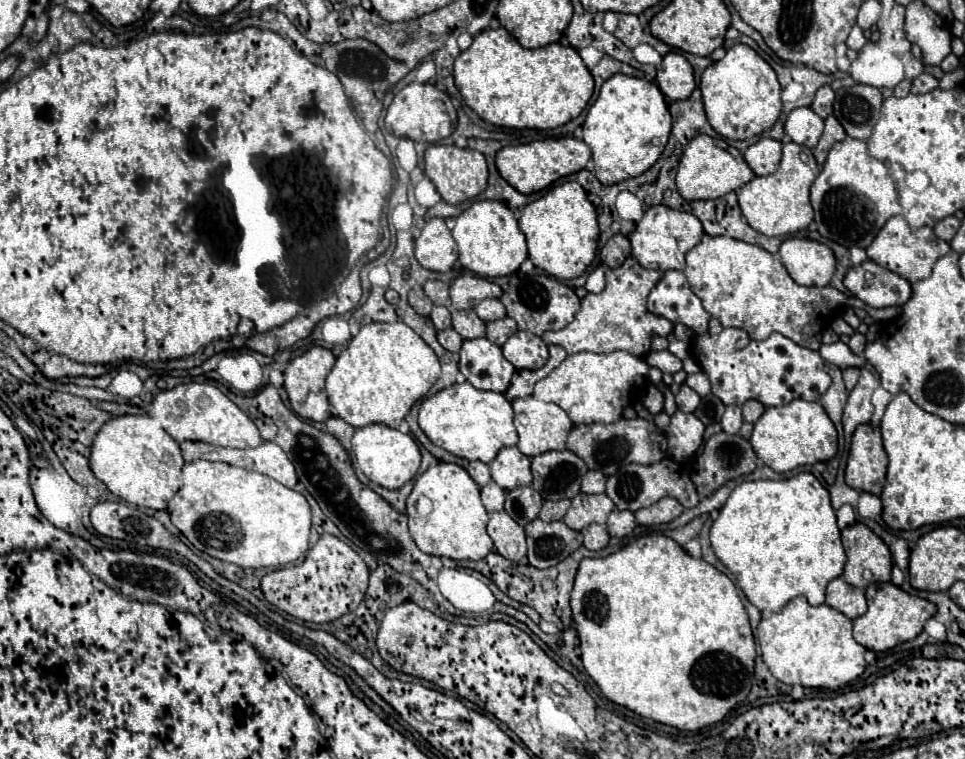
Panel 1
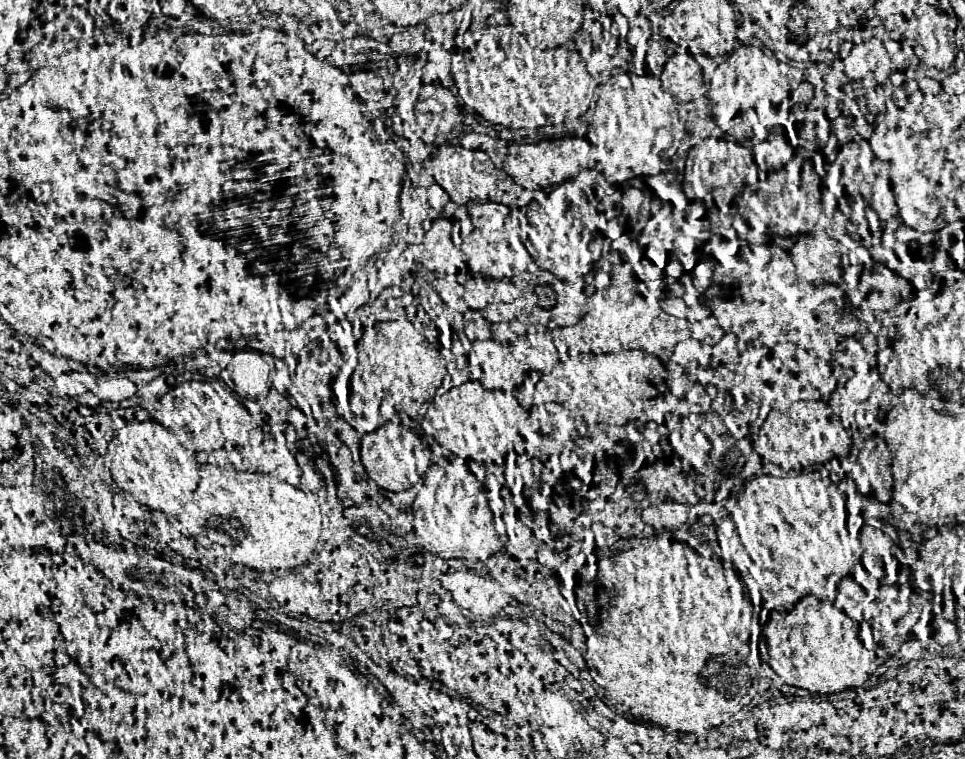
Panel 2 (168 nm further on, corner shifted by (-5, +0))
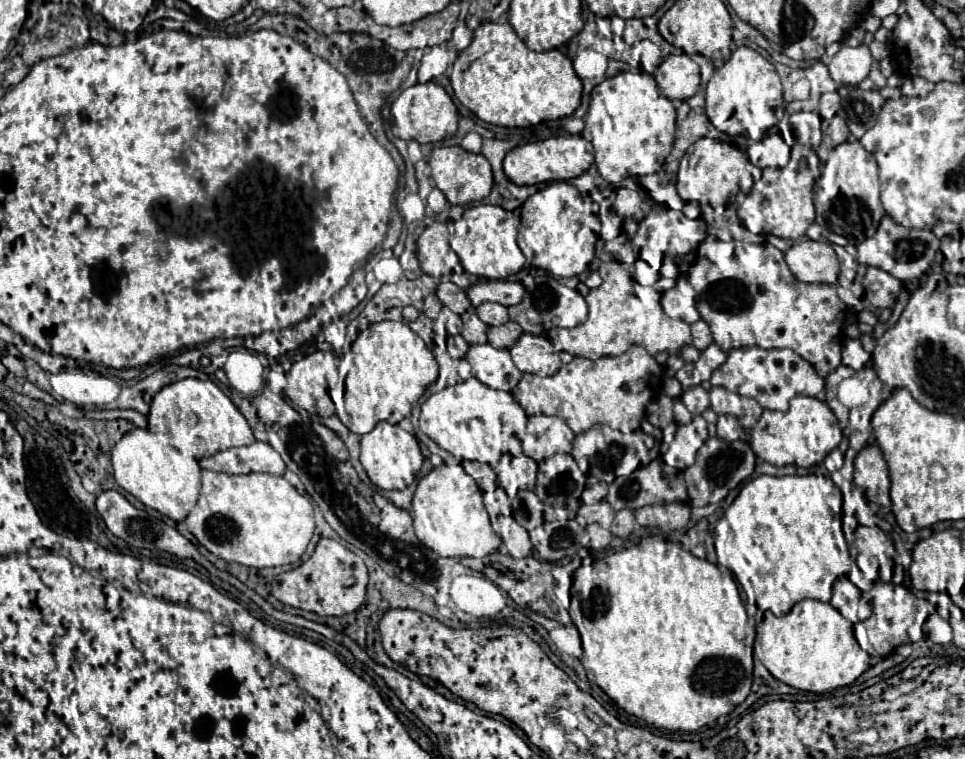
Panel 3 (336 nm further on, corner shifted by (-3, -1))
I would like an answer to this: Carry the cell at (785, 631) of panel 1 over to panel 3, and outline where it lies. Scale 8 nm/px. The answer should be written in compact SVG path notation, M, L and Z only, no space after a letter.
M804 599L792 607L790 613L776 617L772 613L764 613L764 621L756 628L754 641L754 658L758 659L778 681L812 693L826 693L832 689L846 687L854 683L868 667L870 667L870 655L860 649L852 623L844 619L830 603L822 603L816 599Z

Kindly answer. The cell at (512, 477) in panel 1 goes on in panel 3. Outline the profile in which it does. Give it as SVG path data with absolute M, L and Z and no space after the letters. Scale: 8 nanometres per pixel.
M504 455L496 469L498 485L504 487L504 491L508 493L510 499L514 499L518 495L518 491L536 487L536 471L538 471L538 465L530 457Z

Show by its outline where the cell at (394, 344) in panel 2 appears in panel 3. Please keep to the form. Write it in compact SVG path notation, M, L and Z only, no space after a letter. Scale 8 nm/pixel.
M380 321L372 323L366 331L358 335L352 343L351 351L341 358L339 380L330 397L335 405L335 413L340 421L356 435L370 433L380 421L388 421L392 425L400 423L404 417L412 413L418 399L424 395L426 387L432 385L438 377L438 363L432 351L424 345L424 341L402 321Z

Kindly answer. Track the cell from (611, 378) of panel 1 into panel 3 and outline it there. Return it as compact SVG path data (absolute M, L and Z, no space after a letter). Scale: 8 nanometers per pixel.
M634 345L616 357L600 357L596 361L574 357L568 365L562 365L558 373L548 377L526 373L512 389L512 395L528 415L548 413L564 417L576 435L588 431L596 423L630 433L640 427L640 419L644 417L646 405L652 399L654 389L650 381L656 381L656 371L660 379L662 367L652 355L646 353L644 347Z

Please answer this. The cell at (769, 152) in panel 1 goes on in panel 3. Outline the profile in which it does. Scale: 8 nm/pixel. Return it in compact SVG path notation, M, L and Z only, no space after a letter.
M768 135L748 147L748 159L760 169L784 167L790 161L790 147L780 135Z

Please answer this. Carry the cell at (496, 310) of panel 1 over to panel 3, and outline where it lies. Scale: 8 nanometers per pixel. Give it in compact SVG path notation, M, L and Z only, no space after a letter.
M482 303L476 309L476 315L486 323L486 325L504 325L508 321L508 309L500 303Z

